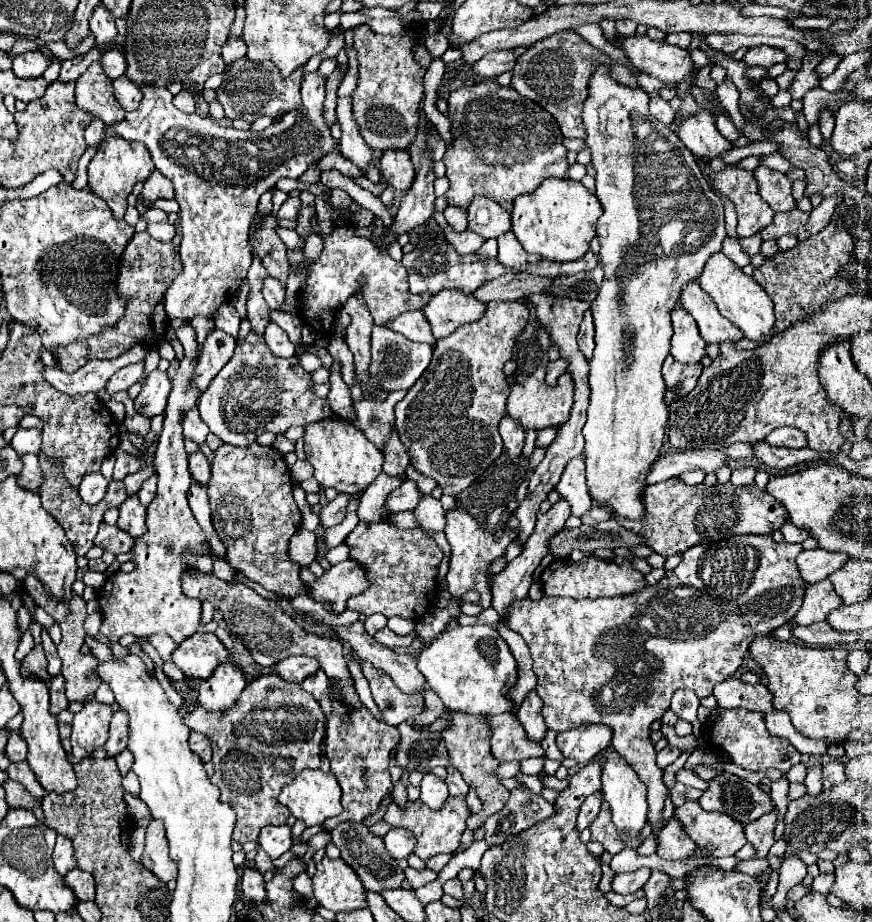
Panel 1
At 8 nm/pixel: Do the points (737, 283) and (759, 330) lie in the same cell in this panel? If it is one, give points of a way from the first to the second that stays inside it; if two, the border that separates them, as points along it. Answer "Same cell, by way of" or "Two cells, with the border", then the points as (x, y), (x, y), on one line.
Same cell, by way of (742, 315)

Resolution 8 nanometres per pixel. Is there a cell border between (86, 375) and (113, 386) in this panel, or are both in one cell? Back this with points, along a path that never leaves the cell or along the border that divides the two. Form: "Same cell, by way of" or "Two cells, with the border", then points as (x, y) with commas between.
Two cells, with the border (105, 389), (109, 378), (117, 370), (129, 366), (129, 364), (144, 362)

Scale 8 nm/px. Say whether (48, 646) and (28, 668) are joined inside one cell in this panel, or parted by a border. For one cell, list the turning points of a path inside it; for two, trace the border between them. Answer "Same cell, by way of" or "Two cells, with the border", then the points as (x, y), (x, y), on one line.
Two cells, with the border (39, 644), (43, 647), (43, 652), (48, 666), (47, 670), (52, 677)

